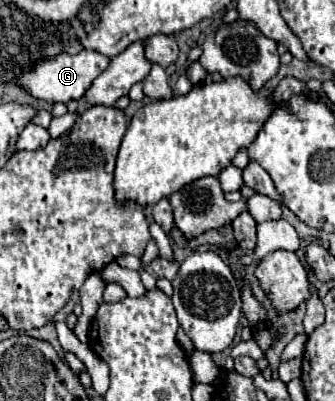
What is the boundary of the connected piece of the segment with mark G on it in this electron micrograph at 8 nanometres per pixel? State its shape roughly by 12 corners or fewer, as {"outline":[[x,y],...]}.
{"outline":[[97,51],[39,59],[17,85],[53,105],[81,99],[107,69]]}

